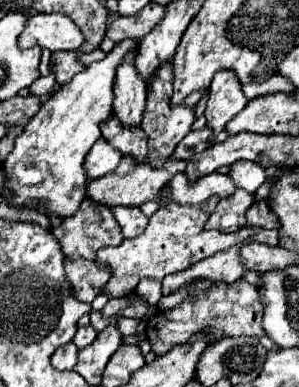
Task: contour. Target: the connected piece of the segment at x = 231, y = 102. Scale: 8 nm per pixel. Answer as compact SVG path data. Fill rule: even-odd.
M218 72L210 84L208 104L206 104L206 120L208 128L212 130L212 140L226 128L226 124L246 106L246 96L240 88L240 82L234 72Z

